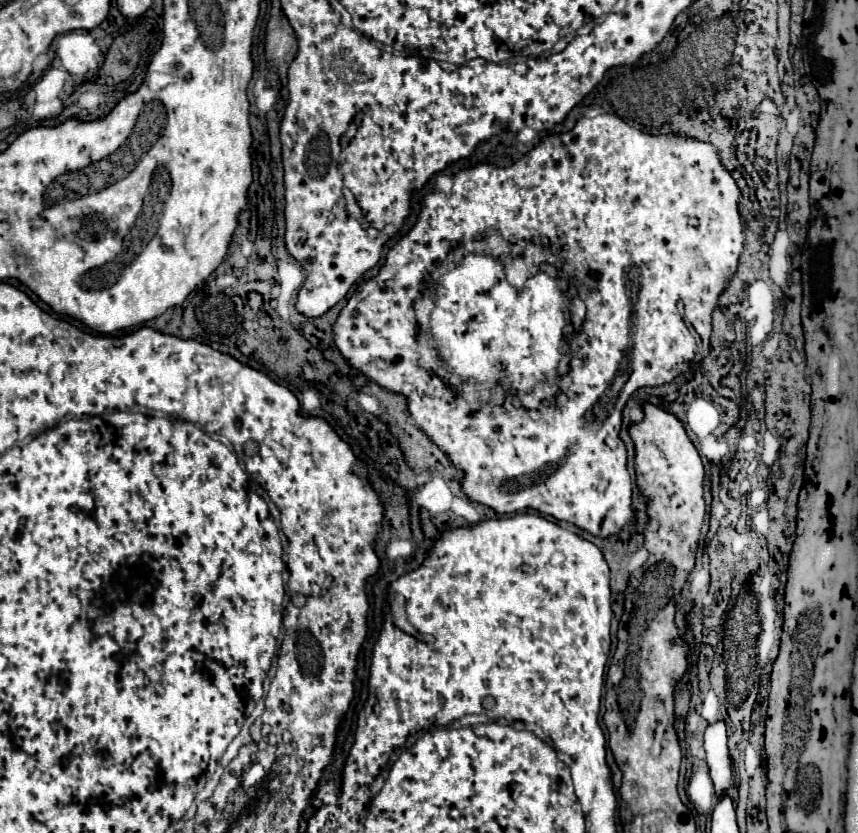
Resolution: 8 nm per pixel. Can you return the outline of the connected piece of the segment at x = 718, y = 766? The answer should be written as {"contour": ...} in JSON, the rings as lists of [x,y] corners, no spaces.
{"contour":[[[723,721],[709,725],[704,733],[704,750],[710,766],[710,776],[716,790],[726,790],[732,782],[732,768],[728,758],[727,728]]]}

